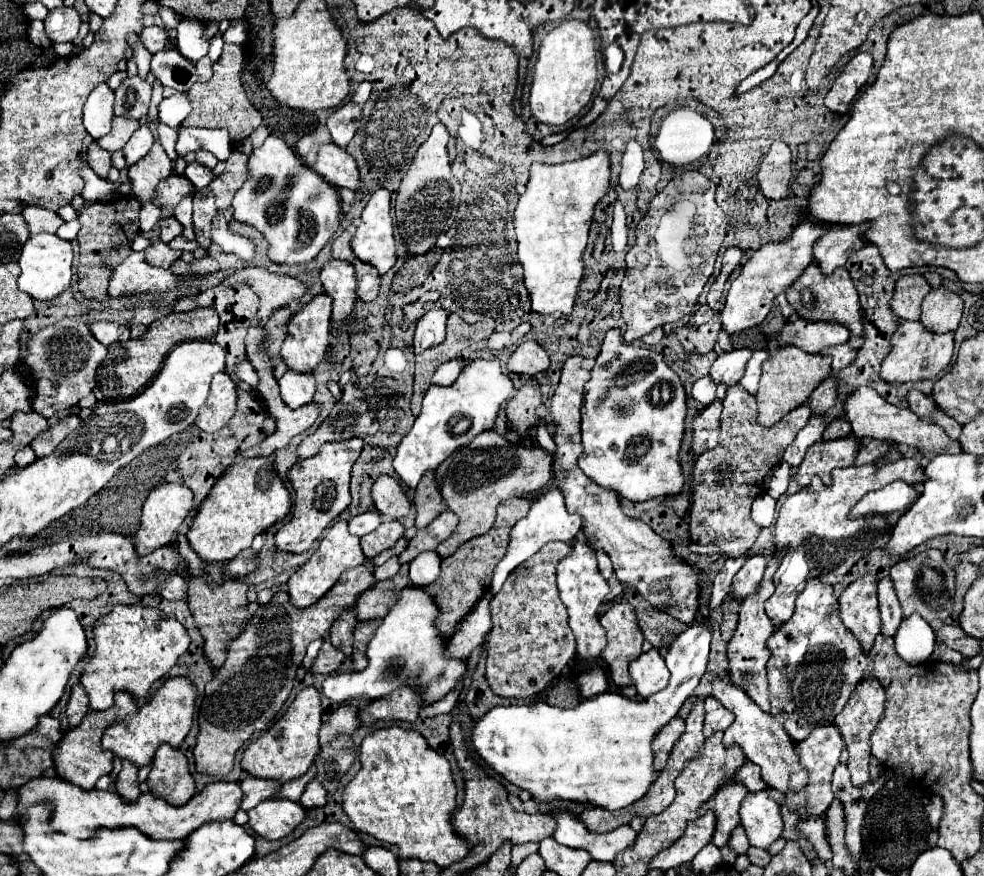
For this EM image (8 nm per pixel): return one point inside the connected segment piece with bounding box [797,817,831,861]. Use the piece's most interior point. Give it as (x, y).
(813, 829)

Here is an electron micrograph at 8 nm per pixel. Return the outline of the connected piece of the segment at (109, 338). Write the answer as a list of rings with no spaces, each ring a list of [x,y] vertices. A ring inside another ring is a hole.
[[[95,321],[89,325],[91,333],[101,341],[103,345],[111,345],[113,341],[127,341],[129,339],[129,327],[117,321]]]

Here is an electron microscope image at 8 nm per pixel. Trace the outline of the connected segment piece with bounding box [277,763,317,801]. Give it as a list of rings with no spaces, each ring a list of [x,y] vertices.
[[[313,763],[303,777],[297,777],[297,779],[293,779],[293,781],[289,781],[289,783],[283,783],[277,797],[289,799],[289,801],[299,801],[299,799],[301,799],[301,793],[305,791],[305,785],[307,785],[311,779],[315,779],[315,775],[317,775],[315,771],[317,771],[317,767],[315,767],[315,763]]]

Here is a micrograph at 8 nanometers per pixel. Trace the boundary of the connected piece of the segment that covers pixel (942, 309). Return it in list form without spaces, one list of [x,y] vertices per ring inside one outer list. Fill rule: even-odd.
[[[939,285],[923,299],[921,323],[933,333],[955,331],[963,315],[963,299],[955,291]]]

